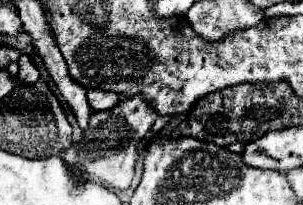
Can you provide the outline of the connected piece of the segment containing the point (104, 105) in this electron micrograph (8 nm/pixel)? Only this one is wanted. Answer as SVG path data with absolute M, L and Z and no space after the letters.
M87 89L87 101L93 111L107 111L119 103L119 95L103 89Z

